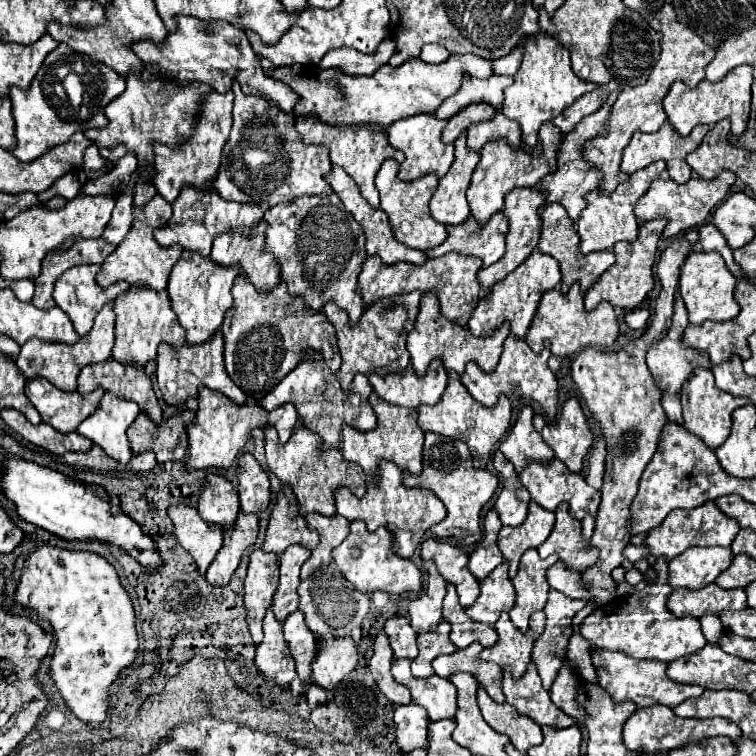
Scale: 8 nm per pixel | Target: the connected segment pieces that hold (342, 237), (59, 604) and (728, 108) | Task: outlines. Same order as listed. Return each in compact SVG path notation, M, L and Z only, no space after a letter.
M335 192L329 196L301 196L293 202L271 206L263 218L269 222L265 250L281 262L281 278L287 282L289 294L303 296L305 304L315 310L335 300L355 324L363 314L357 278L367 256L365 232L345 210L339 196Z
M39 546L25 562L15 592L15 602L35 610L41 618L51 622L57 636L55 654L51 660L51 678L55 680L57 690L79 720L101 724L107 718L109 710L109 686L119 678L121 670L135 662L139 648L133 602L121 586L115 568L105 558L93 552L71 552L51 546Z
M737 66L721 82L715 82L715 84L709 80L701 80L695 88L689 88L683 82L675 82L663 100L663 108L667 112L669 122L681 136L687 136L697 124L713 126L723 118L729 118L733 134L741 136L745 132L747 118L749 118L751 84L753 84L753 68L751 66Z

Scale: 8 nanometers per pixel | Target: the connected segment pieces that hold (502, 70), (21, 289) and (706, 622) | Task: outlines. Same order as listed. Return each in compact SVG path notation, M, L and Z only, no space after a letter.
M515 48L509 56L501 60L493 60L493 70L495 74L505 74L505 76L515 76L519 64L521 64L521 48Z
M31 279L9 281L7 288L13 290L17 298L23 302L30 302L35 291L34 281Z
M709 614L709 618L701 618L701 628L703 628L703 634L705 634L707 642L717 644L717 638L723 630L723 626L719 624L719 618L713 618L711 614Z

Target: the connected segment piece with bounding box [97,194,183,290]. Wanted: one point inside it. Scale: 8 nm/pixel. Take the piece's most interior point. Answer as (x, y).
(138, 260)

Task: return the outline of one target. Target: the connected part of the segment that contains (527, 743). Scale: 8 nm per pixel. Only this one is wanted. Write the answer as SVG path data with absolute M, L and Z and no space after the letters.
M479 688L477 700L479 700L479 708L481 708L481 714L483 714L485 722L491 728L495 728L497 732L507 734L511 744L519 752L525 754L531 746L537 746L537 744L543 742L541 726L537 722L533 722L529 716L519 714L517 710L513 710L513 706L509 706L507 702L497 704L485 692L485 688Z

